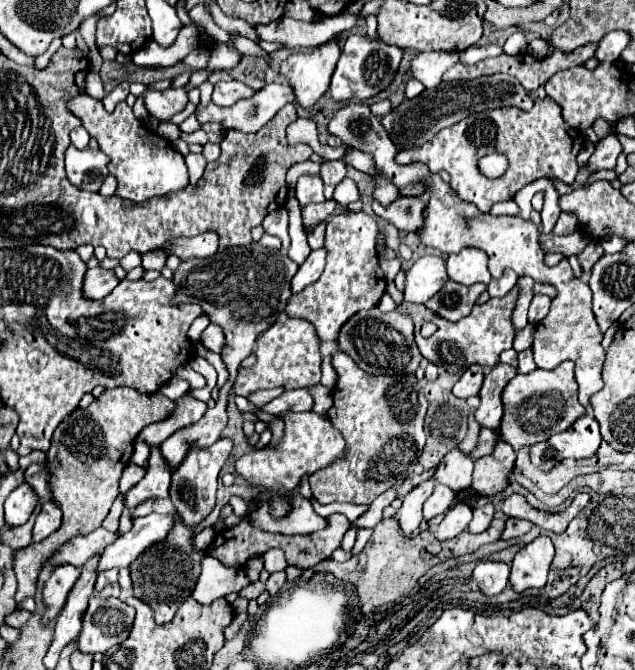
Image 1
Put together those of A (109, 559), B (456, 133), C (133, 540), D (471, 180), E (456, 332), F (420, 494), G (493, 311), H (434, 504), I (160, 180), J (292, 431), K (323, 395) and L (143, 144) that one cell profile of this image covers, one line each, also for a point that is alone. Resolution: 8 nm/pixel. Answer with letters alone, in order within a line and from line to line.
A C
B D
E G
F
H
I L
J
K

